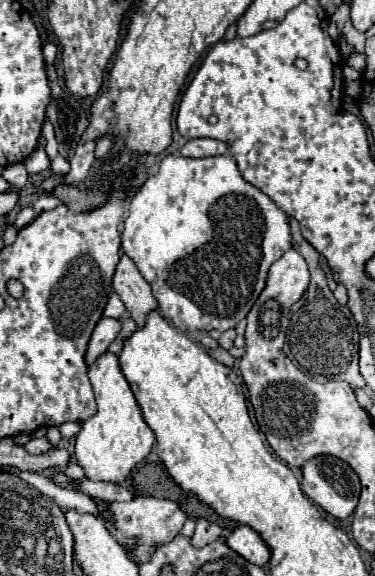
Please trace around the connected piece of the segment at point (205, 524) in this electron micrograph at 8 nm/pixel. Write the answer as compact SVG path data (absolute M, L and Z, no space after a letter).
M197 518L197 528L195 528L195 534L193 534L193 544L195 546L203 546L203 544L209 544L211 540L215 540L217 536L221 536L221 528L205 518Z

